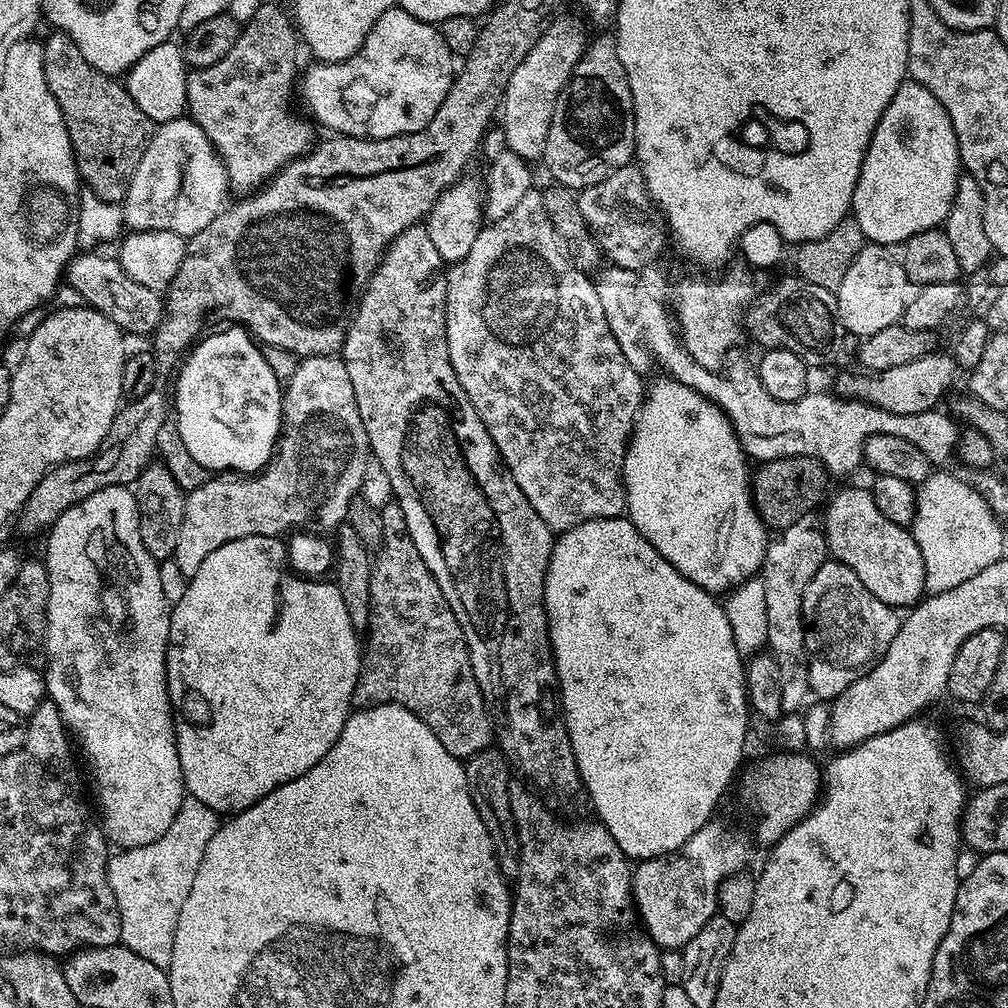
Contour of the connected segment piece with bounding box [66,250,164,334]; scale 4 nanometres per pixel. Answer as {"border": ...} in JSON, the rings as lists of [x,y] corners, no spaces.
{"border":[[[84,250],[68,261],[67,287],[78,290],[81,301],[87,307],[97,308],[110,322],[124,329],[125,333],[145,332],[151,334],[164,317],[164,301],[161,293],[136,282],[120,265],[119,259],[99,256],[99,251]]]}

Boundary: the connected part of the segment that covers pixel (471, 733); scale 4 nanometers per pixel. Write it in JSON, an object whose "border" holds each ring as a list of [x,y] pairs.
{"border":[[[393,502],[380,509],[384,527],[384,543],[380,545],[372,561],[370,574],[370,618],[366,635],[368,644],[362,648],[360,677],[354,686],[352,703],[357,709],[374,708],[377,704],[401,704],[413,712],[457,758],[477,756],[494,740],[494,721],[484,702],[484,695],[470,666],[468,643],[462,634],[462,626],[434,574],[422,562],[418,546],[408,533],[400,505]]]}

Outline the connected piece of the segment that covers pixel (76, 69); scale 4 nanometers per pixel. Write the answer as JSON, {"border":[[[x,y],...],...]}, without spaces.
{"border":[[[52,34],[52,37],[46,40],[46,48],[50,53],[50,66],[44,70],[46,82],[64,115],[72,139],[72,148],[76,152],[76,168],[80,171],[81,181],[98,198],[108,203],[120,204],[128,192],[130,178],[134,178],[134,170],[142,154],[153,138],[152,120],[146,118],[142,110],[138,110],[134,98],[130,98],[127,87],[119,79],[107,76],[105,72],[99,72],[97,68],[90,66],[90,62],[86,62],[86,58],[82,58],[82,50],[74,46],[69,36]]]}

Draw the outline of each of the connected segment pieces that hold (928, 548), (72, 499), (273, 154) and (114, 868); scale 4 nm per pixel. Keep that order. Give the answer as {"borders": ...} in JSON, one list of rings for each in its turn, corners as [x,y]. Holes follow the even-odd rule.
{"borders":[[[[936,470],[933,476],[918,484],[916,516],[910,531],[922,550],[926,570],[924,591],[931,594],[953,590],[968,578],[979,574],[1006,555],[1004,532],[999,520],[984,496],[967,479],[951,476],[948,470]]],[[[160,390],[129,399],[117,412],[106,438],[102,438],[102,446],[98,446],[94,454],[65,464],[57,464],[44,475],[38,486],[34,486],[30,498],[18,513],[21,530],[43,533],[51,529],[59,516],[70,510],[70,506],[90,498],[90,494],[115,484],[135,485],[144,467],[153,459],[158,430],[162,430],[162,424],[169,412],[169,401],[164,401]]],[[[266,2],[243,25],[240,37],[236,39],[226,58],[214,62],[214,66],[197,68],[187,73],[187,115],[195,124],[202,126],[202,130],[210,138],[216,152],[224,160],[229,185],[235,191],[237,188],[237,193],[248,194],[267,184],[284,165],[313,147],[313,125],[307,119],[304,121],[302,117],[295,116],[287,108],[292,87],[295,84],[297,87],[298,84],[296,42],[298,44],[298,32],[289,13],[284,13],[272,2]]],[[[185,795],[181,808],[170,823],[172,832],[166,830],[168,836],[162,834],[154,842],[132,847],[121,847],[108,857],[108,881],[114,890],[114,898],[118,902],[118,910],[128,904],[128,912],[136,908],[136,912],[176,912],[182,914],[182,906],[186,898],[190,898],[190,886],[194,886],[194,878],[198,874],[198,866],[202,862],[202,854],[206,854],[206,845],[220,829],[221,817],[206,802],[198,802],[198,798]],[[140,880],[156,880],[156,904],[148,904],[144,896],[140,896]]]]}

